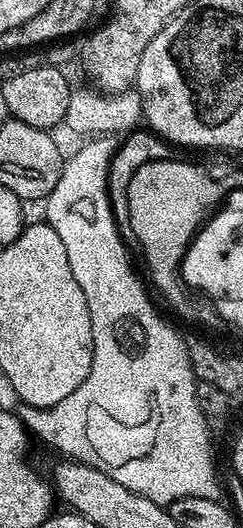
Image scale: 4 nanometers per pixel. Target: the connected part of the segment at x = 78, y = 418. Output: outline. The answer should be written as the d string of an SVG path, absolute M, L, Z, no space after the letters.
M99 135L88 141L91 142L64 160L61 179L57 179L57 187L53 187L45 199L45 220L57 235L61 235L73 279L81 286L85 303L89 303L89 319L93 323L93 367L89 367L85 383L81 383L69 399L61 399L61 403L48 409L20 404L17 416L28 434L35 436L36 433L45 444L63 453L59 455L93 467L109 475L109 479L117 479L121 487L129 487L129 491L145 495L145 499L153 499L153 503L169 507L177 499L186 497L220 500L219 481L211 462L213 434L201 415L201 407L197 407L197 378L191 366L188 342L183 341L182 335L155 310L147 294L148 286L139 282L131 266L132 254L119 238L119 229L111 214L107 172L111 156L115 154L116 138Z

